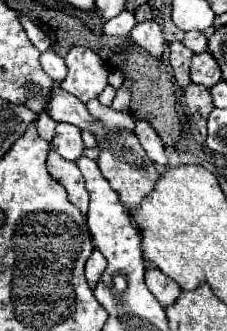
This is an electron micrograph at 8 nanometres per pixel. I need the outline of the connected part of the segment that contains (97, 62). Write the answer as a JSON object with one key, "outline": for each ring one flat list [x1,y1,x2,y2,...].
{"outline":[[75,46,65,56,65,64,67,78,61,82,61,88,75,94,81,102,87,104,97,98,107,86,109,70,93,50]]}

